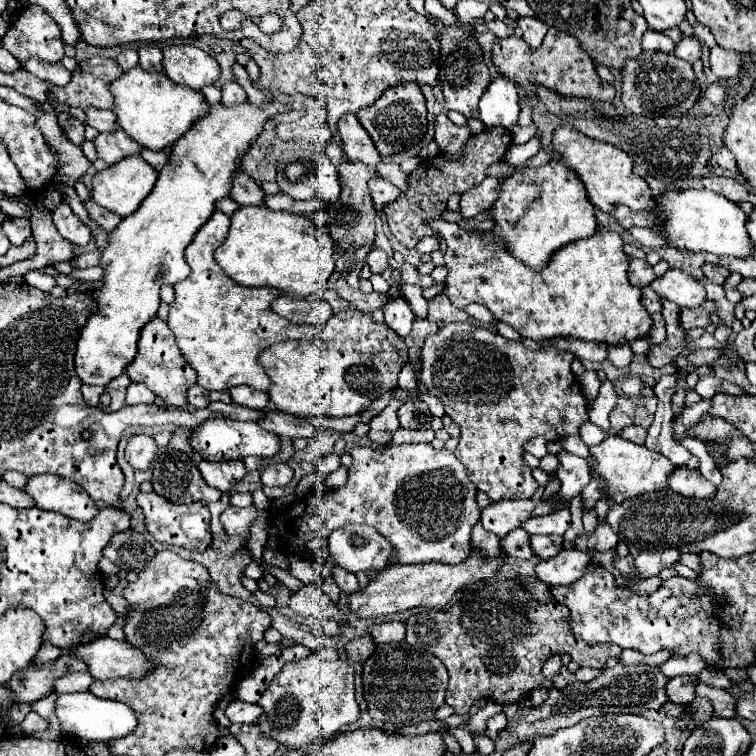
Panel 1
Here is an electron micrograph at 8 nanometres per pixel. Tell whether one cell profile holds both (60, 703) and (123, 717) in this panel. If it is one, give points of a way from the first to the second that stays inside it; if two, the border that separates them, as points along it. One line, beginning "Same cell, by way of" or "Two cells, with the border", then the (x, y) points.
Same cell, by way of (81, 707)

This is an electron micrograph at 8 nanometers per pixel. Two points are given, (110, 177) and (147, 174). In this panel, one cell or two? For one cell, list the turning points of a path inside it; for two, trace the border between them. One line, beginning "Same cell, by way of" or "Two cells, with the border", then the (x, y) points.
Same cell, by way of (140, 181)

